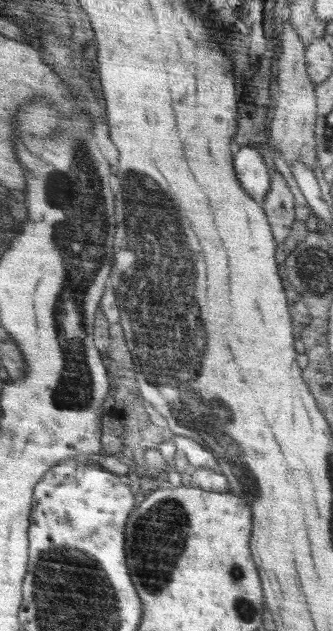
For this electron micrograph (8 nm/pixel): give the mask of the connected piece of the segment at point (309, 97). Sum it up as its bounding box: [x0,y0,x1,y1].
[274,17,317,170]

